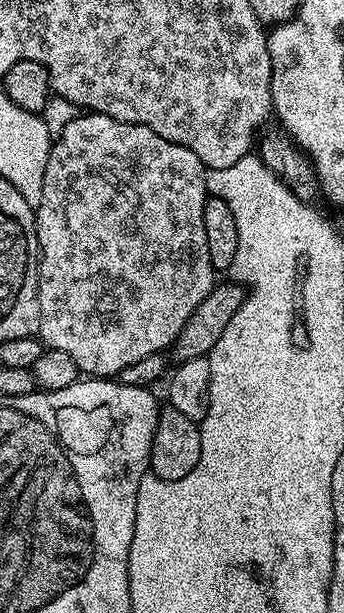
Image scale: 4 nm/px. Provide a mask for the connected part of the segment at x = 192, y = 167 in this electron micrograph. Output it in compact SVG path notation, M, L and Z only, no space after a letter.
M90 111L77 115L73 119L73 123L69 123L69 127L65 127L65 131L61 131L59 137L54 138L51 146L51 154L49 155L49 163L45 165L45 187L41 187L41 207L35 210L35 230L37 231L37 239L39 240L39 331L38 336L41 338L44 346L48 350L56 349L57 351L65 351L66 354L73 359L76 367L79 368L80 374L86 375L91 379L115 379L125 367L133 367L133 363L137 363L141 359L145 359L145 355L153 355L154 353L163 353L167 348L174 346L177 335L181 331L181 327L185 327L185 323L193 315L193 311L197 311L197 307L204 299L211 294L211 290L217 284L217 270L213 267L213 263L209 259L209 243L205 239L205 203L209 194L207 192L207 179L205 176L205 167L201 163L201 159L197 159L197 155L193 155L193 151L189 151L189 147L181 147L177 143L169 143L169 139L161 139L161 135L157 135L157 131L149 131L149 127L144 125L134 125L133 123L125 123L113 119L109 115L101 115Z

